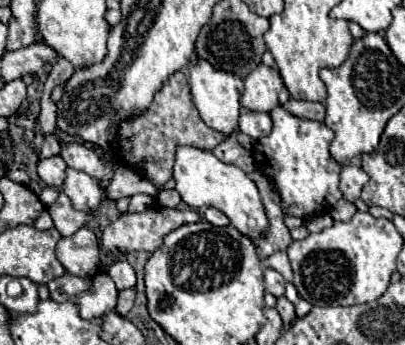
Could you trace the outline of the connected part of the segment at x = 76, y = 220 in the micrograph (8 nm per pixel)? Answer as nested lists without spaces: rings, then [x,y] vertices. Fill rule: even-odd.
[[[59,195],[59,199],[51,205],[51,207],[47,207],[49,209],[49,213],[51,213],[51,217],[53,217],[53,223],[55,223],[55,227],[59,229],[59,233],[63,235],[63,237],[69,237],[69,235],[73,235],[77,229],[81,229],[83,225],[87,225],[91,219],[93,219],[93,211],[77,211],[73,205],[71,205],[71,201],[67,199],[67,195]]]

